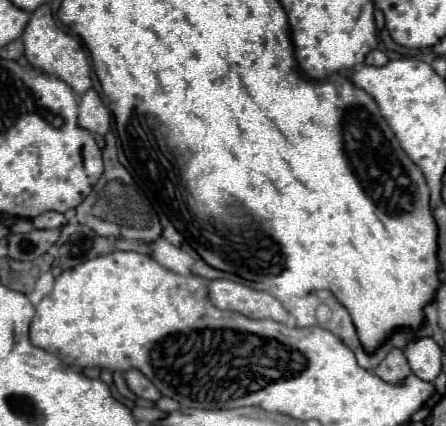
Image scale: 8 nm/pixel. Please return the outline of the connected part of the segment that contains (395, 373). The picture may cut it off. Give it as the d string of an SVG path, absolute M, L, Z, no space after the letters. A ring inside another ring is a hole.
M392 349L388 353L388 357L384 359L384 363L380 363L380 367L374 369L374 373L386 381L386 383L392 383L392 385L398 385L402 383L412 371L408 367L408 361L404 357L404 353L400 349Z

